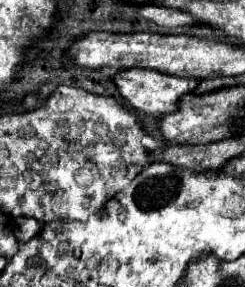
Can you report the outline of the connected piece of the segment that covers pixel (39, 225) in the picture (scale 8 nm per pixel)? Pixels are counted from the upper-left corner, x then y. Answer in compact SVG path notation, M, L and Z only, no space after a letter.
M20 219L20 225L18 225L18 241L20 243L28 243L30 239L34 239L34 235L40 233L40 229L44 229L44 223L38 221L38 219Z

